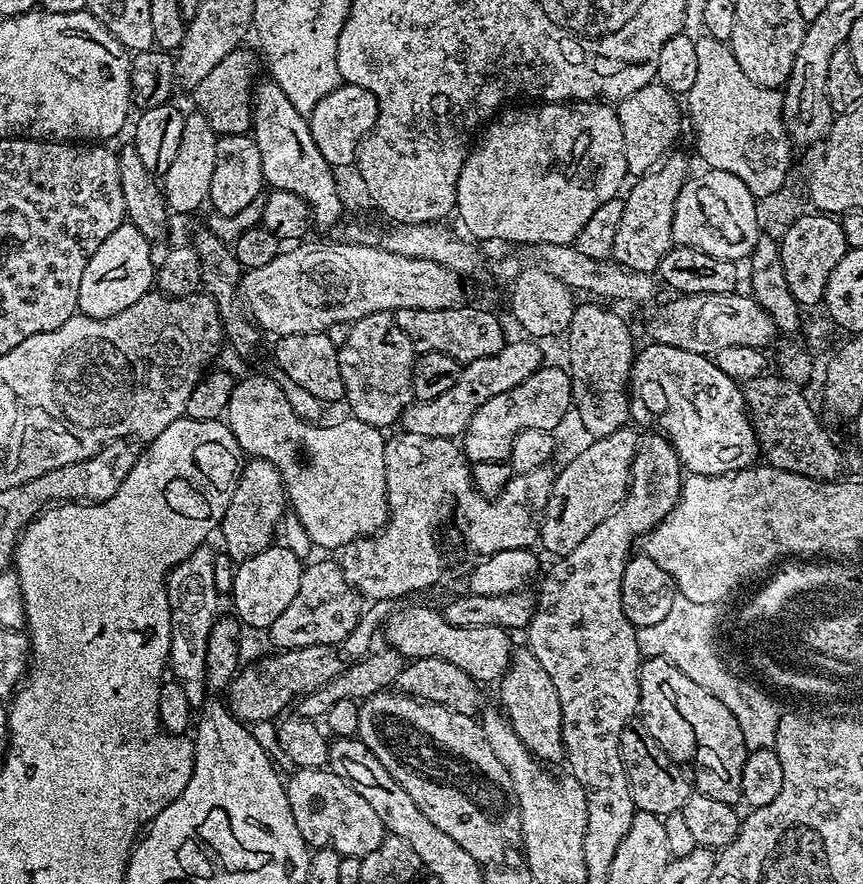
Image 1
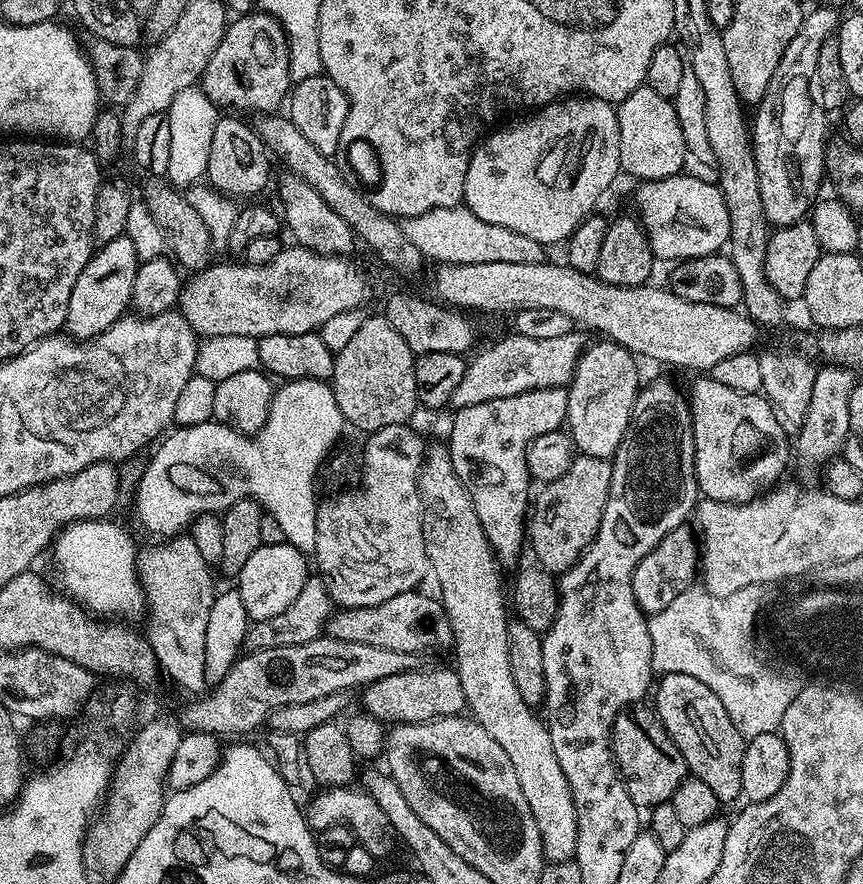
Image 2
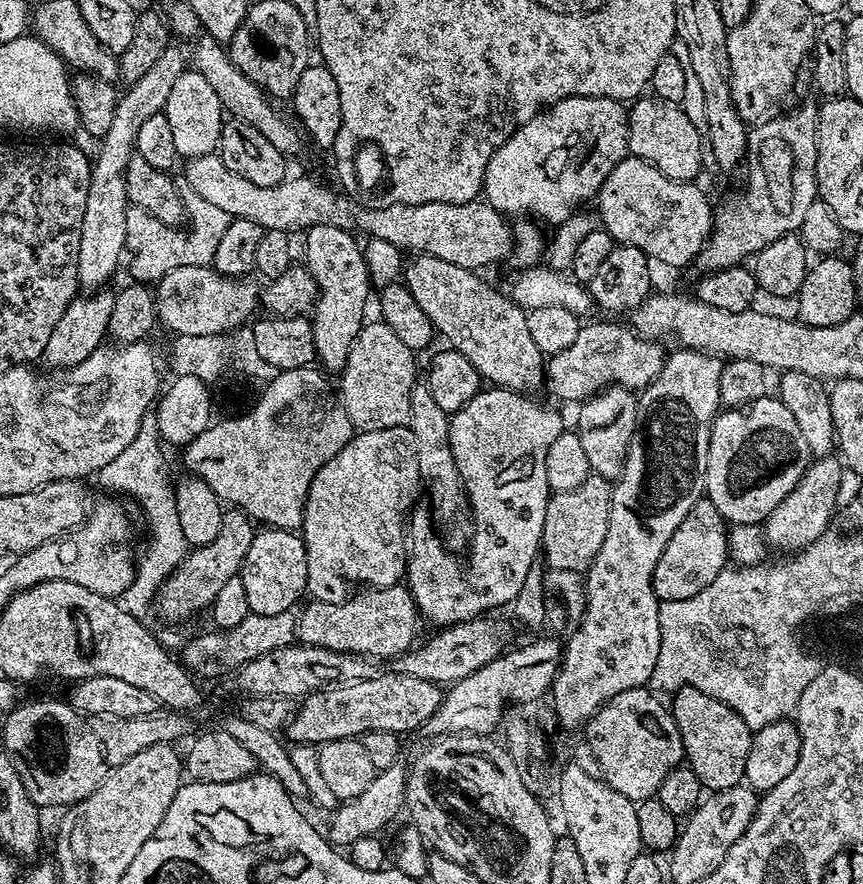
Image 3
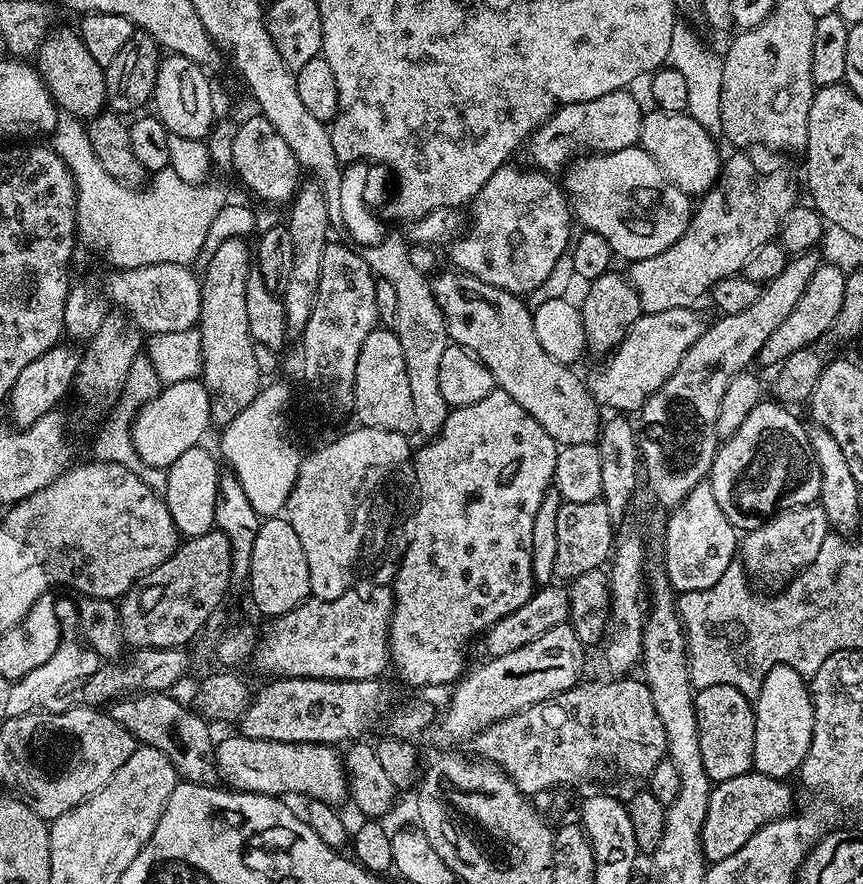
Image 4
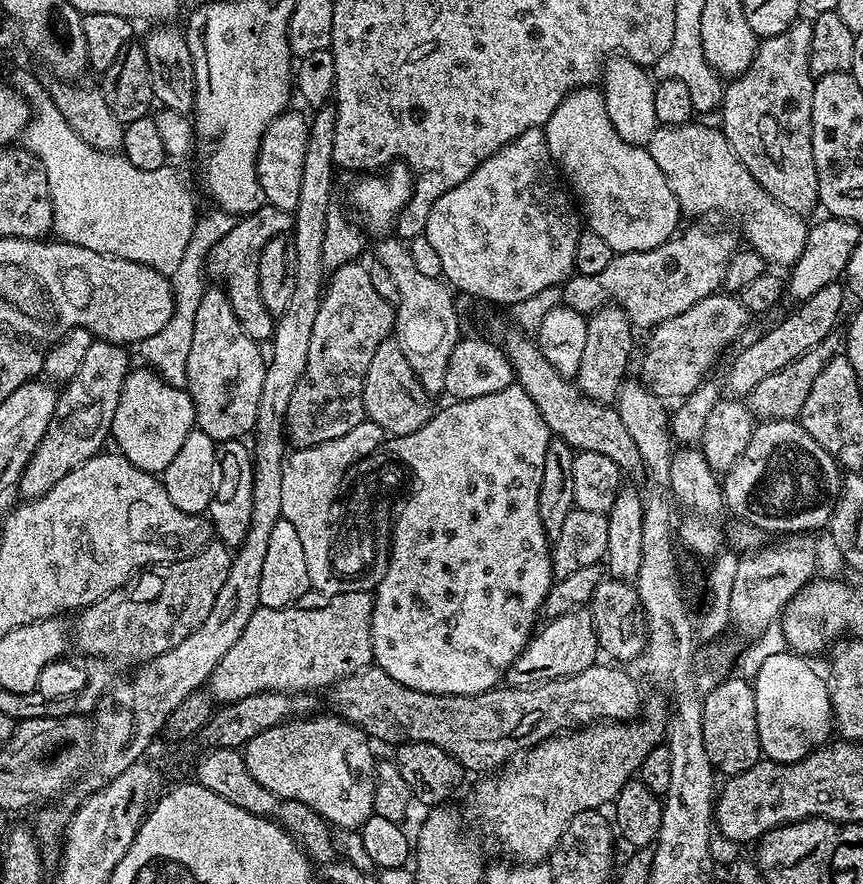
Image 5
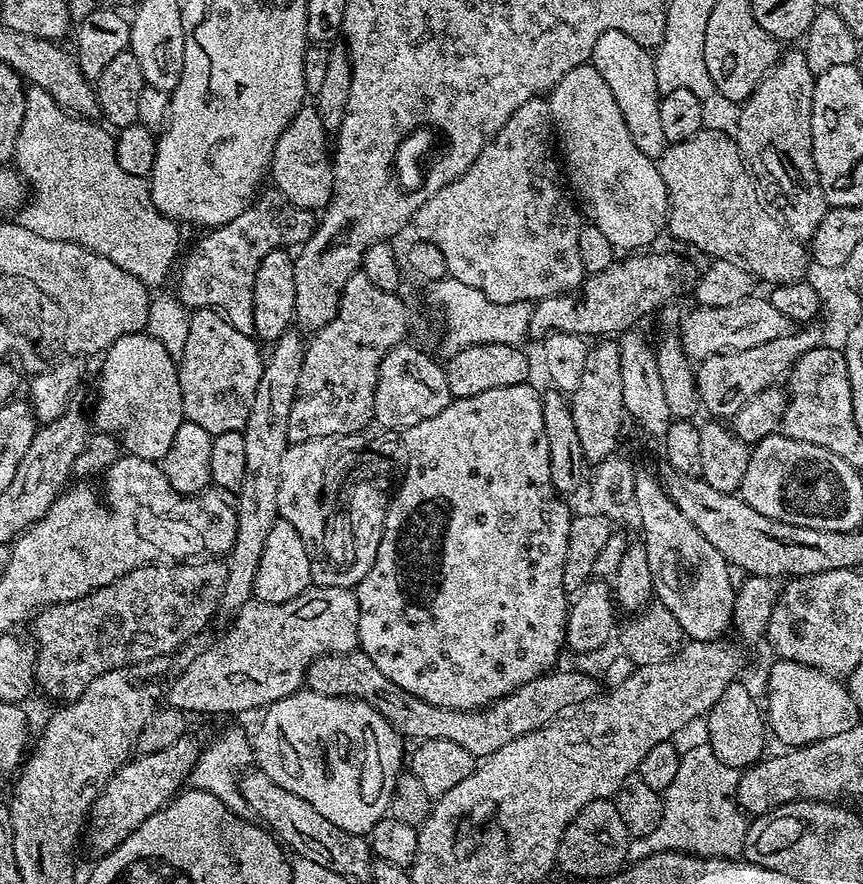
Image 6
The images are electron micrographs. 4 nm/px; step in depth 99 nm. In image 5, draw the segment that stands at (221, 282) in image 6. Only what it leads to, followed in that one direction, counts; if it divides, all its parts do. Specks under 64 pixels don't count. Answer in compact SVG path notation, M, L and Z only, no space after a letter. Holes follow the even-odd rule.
M265 203L264 207L248 216L239 217L234 228L208 252L207 275L224 280L220 282L230 298L230 306L234 306L234 314L238 314L238 322L242 322L246 334L250 334L250 338L257 342L271 340L274 327L274 318L270 310L262 306L262 294L258 290L258 258L270 238L291 233L293 223L293 213Z

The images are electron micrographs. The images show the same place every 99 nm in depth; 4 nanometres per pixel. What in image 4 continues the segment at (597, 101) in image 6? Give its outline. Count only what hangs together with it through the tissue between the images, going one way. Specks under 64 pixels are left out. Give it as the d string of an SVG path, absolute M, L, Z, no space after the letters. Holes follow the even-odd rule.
M643 148L588 154L580 159L567 169L568 177L562 180L570 207L587 231L602 234L610 242L619 259L621 256L625 262L633 262L652 258L682 238L692 220L693 201L664 177L658 162Z

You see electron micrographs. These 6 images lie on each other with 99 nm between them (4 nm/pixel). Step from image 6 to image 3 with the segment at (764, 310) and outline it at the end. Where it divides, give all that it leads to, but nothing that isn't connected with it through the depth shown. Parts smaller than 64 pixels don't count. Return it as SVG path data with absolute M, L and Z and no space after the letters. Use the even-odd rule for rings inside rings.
M585 323L578 330L574 342L566 346L566 350L551 353L546 364L546 380L552 388L564 400L576 400L583 402L589 396L595 396L597 392L609 387L619 386L629 390L642 390L648 383L660 373L664 365L666 352L659 348L657 341L652 338L645 338L635 331L623 332L614 324L587 324Z

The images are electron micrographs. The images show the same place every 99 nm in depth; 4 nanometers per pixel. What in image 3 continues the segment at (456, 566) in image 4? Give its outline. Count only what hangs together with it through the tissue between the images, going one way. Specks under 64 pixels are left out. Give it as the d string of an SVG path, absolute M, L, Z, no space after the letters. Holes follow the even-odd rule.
M495 386L485 387L479 395L470 398L470 402L466 402L466 406L459 408L457 412L451 413L448 421L448 446L454 454L454 462L458 466L458 474L460 481L464 483L464 490L468 493L468 507L470 509L470 540L472 536L472 549L468 552L468 564L460 565L438 541L432 540L432 528L434 529L434 520L431 515L428 516L424 512L413 511L410 516L410 555L408 557L408 570L406 573L406 587L412 593L414 602L416 603L416 611L421 617L424 616L432 624L436 626L447 626L450 624L464 624L467 620L474 620L483 617L485 614L492 614L495 608L500 608L503 604L511 605L516 595L522 589L527 574L533 565L537 563L538 553L541 551L540 538L542 536L542 526L546 516L546 506L548 505L548 497L550 489L546 482L546 474L544 473L544 455L550 446L550 442L554 442L554 438L558 438L560 433L565 431L566 424L558 413L550 408L543 408L536 400L523 392L515 392L508 388Z

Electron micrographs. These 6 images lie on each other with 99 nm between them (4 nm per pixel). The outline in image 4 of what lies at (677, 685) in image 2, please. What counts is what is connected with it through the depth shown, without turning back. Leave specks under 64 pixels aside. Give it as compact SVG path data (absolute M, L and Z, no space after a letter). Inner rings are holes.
M719 684L699 689L694 696L698 738L702 746L702 764L714 782L738 778L738 774L753 771L755 712L753 701L734 686Z

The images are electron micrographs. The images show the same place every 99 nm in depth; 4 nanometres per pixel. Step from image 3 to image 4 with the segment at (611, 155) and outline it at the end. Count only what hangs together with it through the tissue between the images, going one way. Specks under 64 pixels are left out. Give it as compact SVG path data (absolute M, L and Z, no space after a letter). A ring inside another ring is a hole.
M628 90L611 92L585 104L566 104L559 108L527 141L526 149L528 148L533 162L536 163L533 165L539 171L556 174L560 167L563 169L573 157L583 153L584 147L588 147L587 151L592 154L637 147L640 143L645 109L640 108L639 102L630 93Z

